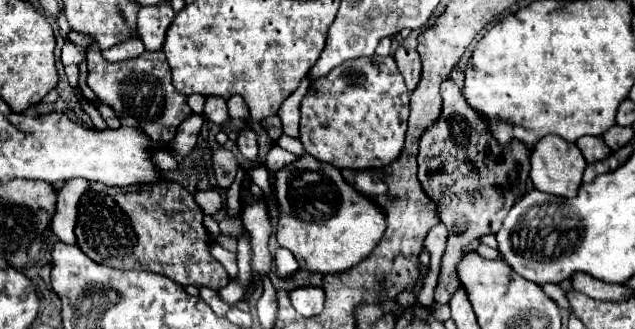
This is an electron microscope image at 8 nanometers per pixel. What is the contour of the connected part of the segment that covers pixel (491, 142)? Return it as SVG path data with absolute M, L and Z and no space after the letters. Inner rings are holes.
M449 77L441 83L441 119L429 125L419 141L419 181L425 195L437 205L439 219L449 229L449 241L441 263L439 285L435 289L435 301L447 305L451 295L459 289L457 263L481 235L491 235L501 229L503 219L515 201L525 193L525 181L529 175L529 149L511 141L501 147L487 129L487 123L479 113L471 111L467 101L461 97L461 89Z

